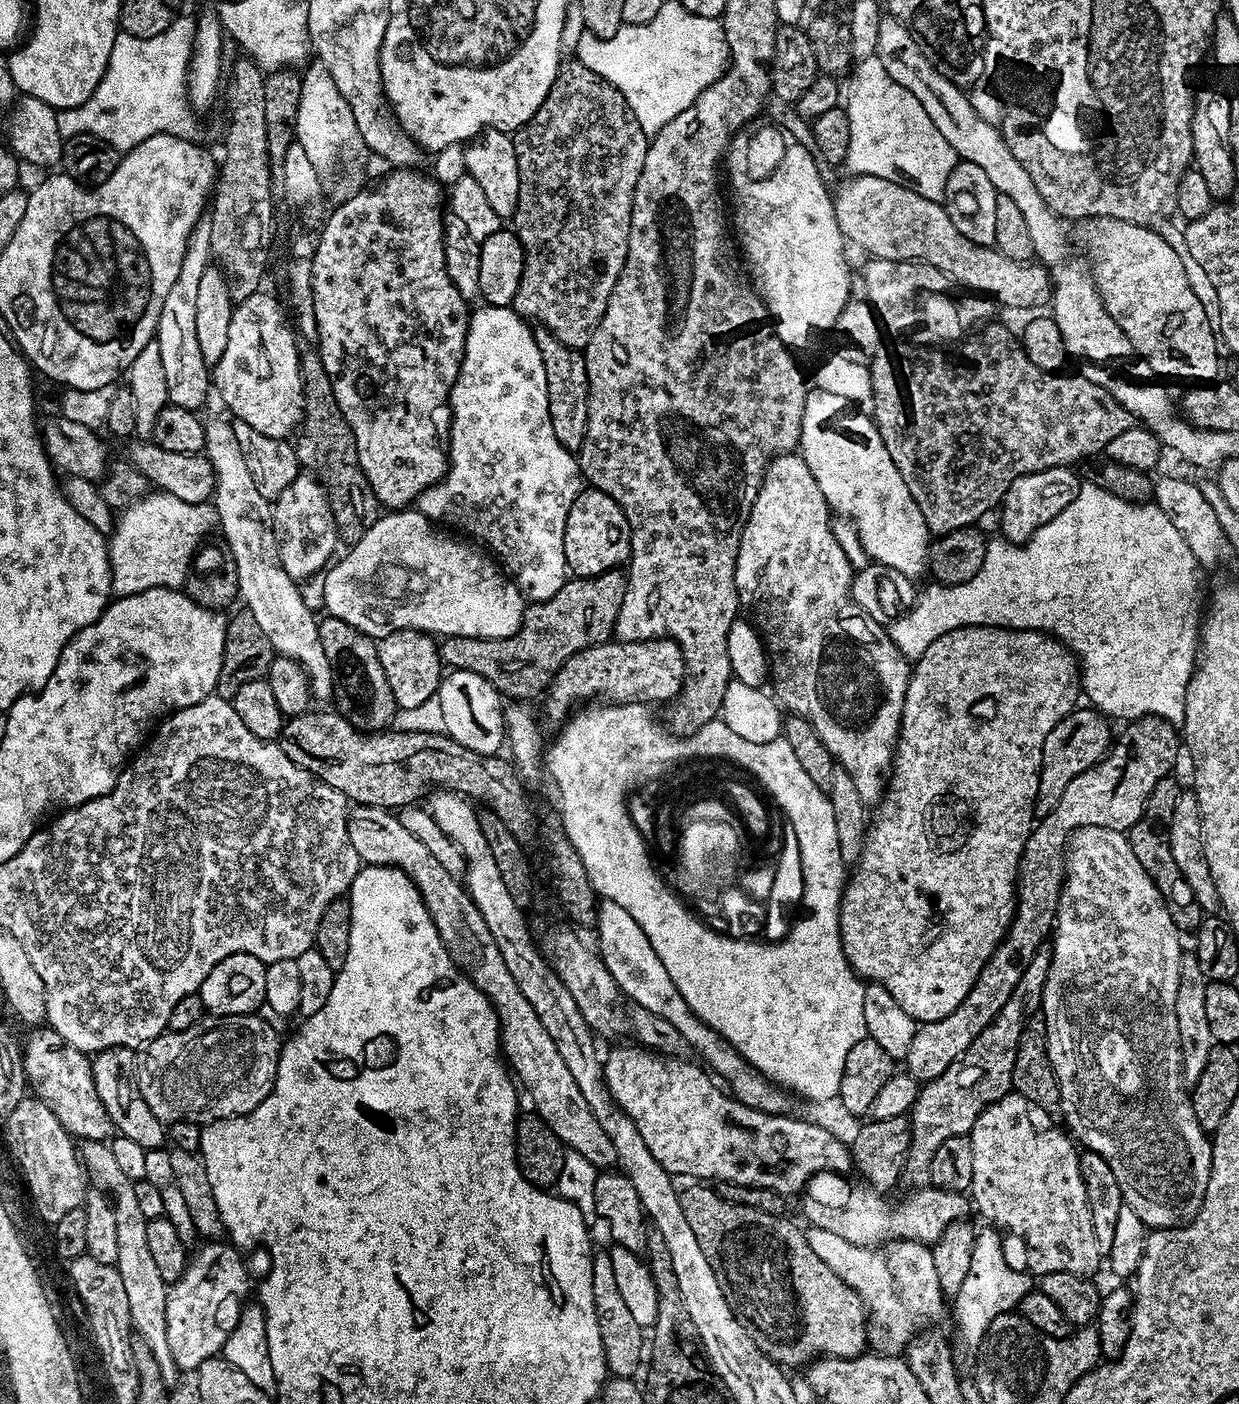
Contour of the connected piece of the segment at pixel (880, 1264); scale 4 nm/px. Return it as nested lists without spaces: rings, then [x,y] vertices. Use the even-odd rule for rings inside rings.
[[[816,1226],[807,1227],[804,1233],[810,1250],[862,1298],[871,1323],[873,1320],[875,1324],[869,1325],[866,1330],[867,1343],[875,1353],[901,1355],[918,1329],[924,1326],[919,1324],[936,1320],[943,1314],[946,1297],[939,1285],[937,1267],[934,1266],[929,1245],[897,1240],[866,1248]],[[884,1292],[884,1298],[880,1300],[880,1294]]]

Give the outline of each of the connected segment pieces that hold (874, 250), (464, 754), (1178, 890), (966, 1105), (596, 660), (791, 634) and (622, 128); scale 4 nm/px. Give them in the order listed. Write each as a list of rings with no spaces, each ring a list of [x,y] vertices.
[[[852,176],[840,189],[835,189],[834,203],[838,226],[845,241],[852,243],[853,240],[862,251],[869,252],[869,257],[878,260],[915,260],[929,264],[952,277],[957,285],[965,284],[968,287],[965,289],[983,294],[997,305],[1005,304],[1008,308],[1032,308],[1035,304],[1049,303],[1053,285],[1050,283],[1049,269],[1045,265],[1011,260],[996,251],[995,247],[970,242],[970,238],[958,234],[941,201],[926,198],[907,183],[877,176]]]
[[[309,710],[285,719],[284,728],[278,737],[280,749],[286,754],[286,758],[290,758],[290,762],[294,762],[299,768],[305,768],[317,780],[326,782],[326,786],[338,790],[353,805],[365,804],[375,808],[399,810],[415,805],[420,795],[423,797],[435,788],[458,792],[469,798],[477,798],[476,796],[485,792],[488,795],[487,807],[500,815],[502,822],[510,826],[513,834],[521,838],[527,837],[527,832],[532,828],[532,806],[528,802],[527,794],[524,793],[525,785],[516,776],[511,763],[503,764],[500,758],[478,754],[439,731],[436,733],[384,730],[379,734],[369,734],[353,726],[346,717],[335,710],[316,711]]]
[[[1169,774],[1150,790],[1150,798],[1146,798],[1146,806],[1142,810],[1142,818],[1134,822],[1126,835],[1130,846],[1134,850],[1134,858],[1142,862],[1142,870],[1158,886],[1162,898],[1167,902],[1170,918],[1174,918],[1176,928],[1182,934],[1195,933],[1200,927],[1202,913],[1192,898],[1190,886],[1186,886],[1186,878],[1178,870],[1178,862],[1174,862],[1174,854],[1170,854],[1170,822],[1174,818],[1174,806],[1178,802],[1182,785],[1175,780],[1175,775]]]
[[[1041,946],[1034,958],[1030,958],[1030,966],[1026,966],[1026,974],[1022,974],[1018,986],[1014,986],[1014,994],[1010,994],[1006,1006],[994,1014],[990,1026],[986,1026],[986,1030],[966,1046],[959,1060],[921,1087],[910,1113],[912,1137],[904,1163],[903,1179],[909,1180],[910,1185],[927,1185],[928,1167],[934,1158],[934,1150],[938,1150],[946,1138],[971,1133],[974,1122],[984,1110],[1013,1091],[1012,1071],[1020,1035],[1025,1020],[1041,1007],[1051,961],[1051,947]]]
[[[661,638],[658,640],[625,640],[623,642],[609,642],[606,644],[596,644],[592,648],[587,648],[582,650],[578,654],[574,654],[570,659],[557,670],[555,676],[552,678],[552,683],[548,685],[546,689],[546,697],[548,696],[548,701],[545,702],[544,708],[548,711],[548,716],[552,720],[560,720],[568,711],[572,708],[572,703],[576,699],[588,700],[591,696],[605,696],[608,701],[613,705],[616,704],[660,704],[663,705],[665,702],[671,702],[675,700],[676,695],[680,693],[680,688],[684,684],[684,655],[682,650],[674,640],[669,640],[667,638]]]
[[[795,451],[784,455],[775,456],[769,461],[765,470],[764,481],[758,490],[757,498],[754,500],[753,509],[746,518],[745,526],[741,530],[741,542],[738,546],[738,558],[736,559],[736,575],[734,577],[734,591],[740,599],[741,609],[746,613],[747,619],[755,624],[756,631],[760,633],[764,641],[764,650],[768,654],[770,665],[770,684],[776,687],[774,696],[777,701],[793,716],[800,716],[822,738],[822,746],[830,750],[832,759],[839,767],[854,778],[854,786],[858,794],[862,794],[862,802],[866,806],[872,806],[883,797],[886,791],[886,781],[892,771],[892,757],[896,751],[896,742],[900,738],[900,719],[902,718],[902,706],[906,698],[906,686],[910,675],[910,661],[903,656],[894,646],[894,642],[888,636],[888,628],[883,624],[874,622],[874,618],[867,616],[856,603],[852,601],[852,577],[854,567],[848,561],[844,548],[840,545],[838,537],[832,533],[832,524],[828,521],[830,509],[822,490],[818,490],[818,482],[814,474],[810,474],[810,466],[806,466],[803,456]]]
[[[575,58],[565,59],[561,63],[560,73],[554,78],[554,82],[550,86],[550,94],[546,94],[542,106],[538,106],[538,110],[532,115],[530,122],[526,122],[516,129],[512,136],[514,154],[518,158],[520,189],[518,190],[518,206],[515,214],[510,218],[510,224],[524,247],[524,273],[522,282],[518,286],[518,294],[512,300],[511,307],[516,315],[525,321],[537,320],[535,323],[539,327],[550,330],[554,334],[554,338],[558,338],[568,348],[583,350],[588,347],[598,322],[604,316],[610,294],[622,274],[622,266],[626,262],[628,243],[630,242],[634,190],[638,186],[642,166],[646,162],[649,143],[649,136],[642,130],[642,126],[638,126],[626,98],[622,98],[620,91],[598,74],[594,74],[594,70],[582,66],[582,62]]]

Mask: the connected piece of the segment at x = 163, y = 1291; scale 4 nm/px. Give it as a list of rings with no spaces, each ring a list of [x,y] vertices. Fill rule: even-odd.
[[[85,1140],[79,1145],[78,1152],[91,1183],[93,1180],[98,1187],[108,1191],[106,1196],[114,1210],[114,1219],[118,1222],[118,1258],[115,1265],[118,1274],[122,1274],[122,1287],[126,1289],[126,1298],[130,1301],[131,1327],[139,1339],[150,1346],[150,1354],[154,1354],[154,1362],[158,1362],[158,1370],[162,1370],[165,1385],[172,1386],[178,1377],[178,1369],[174,1366],[174,1358],[170,1358],[170,1346],[166,1343],[166,1298],[169,1285],[165,1284],[162,1274],[158,1274],[154,1258],[146,1247],[146,1226],[149,1221],[134,1199],[134,1182],[126,1178],[126,1173],[118,1166],[107,1143]]]

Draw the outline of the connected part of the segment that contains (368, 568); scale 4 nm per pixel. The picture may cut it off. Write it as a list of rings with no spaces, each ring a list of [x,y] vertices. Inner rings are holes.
[[[419,510],[385,511],[376,519],[374,526],[362,534],[360,541],[351,545],[348,553],[327,569],[328,576],[323,577],[327,615],[337,616],[373,638],[403,628],[413,628],[440,638],[465,636],[497,640],[513,636],[524,621],[525,596],[506,575],[505,569],[479,543],[468,538],[459,540],[448,532],[451,531],[437,526]]]

